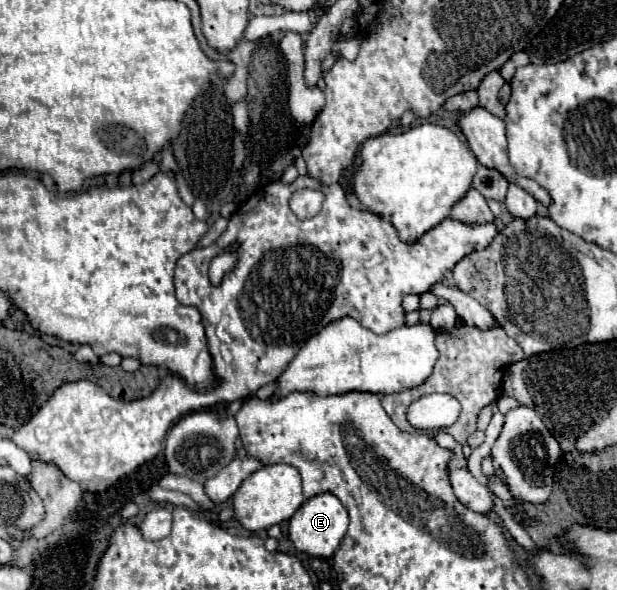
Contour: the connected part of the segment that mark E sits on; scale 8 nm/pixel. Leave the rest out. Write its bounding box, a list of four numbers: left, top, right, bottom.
[289,493,349,559]

